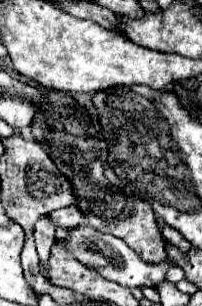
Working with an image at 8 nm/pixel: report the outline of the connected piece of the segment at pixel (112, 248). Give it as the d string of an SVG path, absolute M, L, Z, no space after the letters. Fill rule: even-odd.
M77 226L69 232L67 238L57 240L63 244L63 248L67 252L71 252L83 266L93 268L97 274L101 274L103 278L111 280L111 282L119 282L125 288L135 288L135 286L155 286L159 280L163 280L163 272L167 268L174 267L175 264L169 260L161 262L159 266L151 266L147 262L143 262L141 258L135 258L135 252L123 244L119 238L111 236L111 234L101 234L91 226Z

